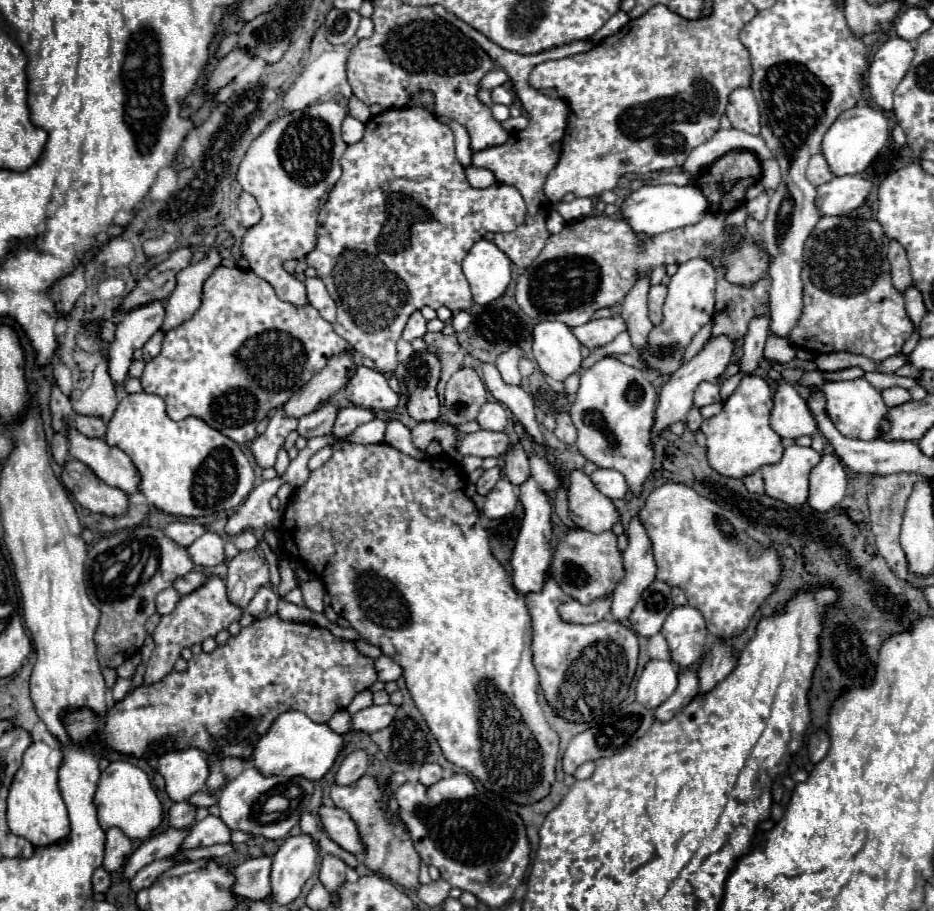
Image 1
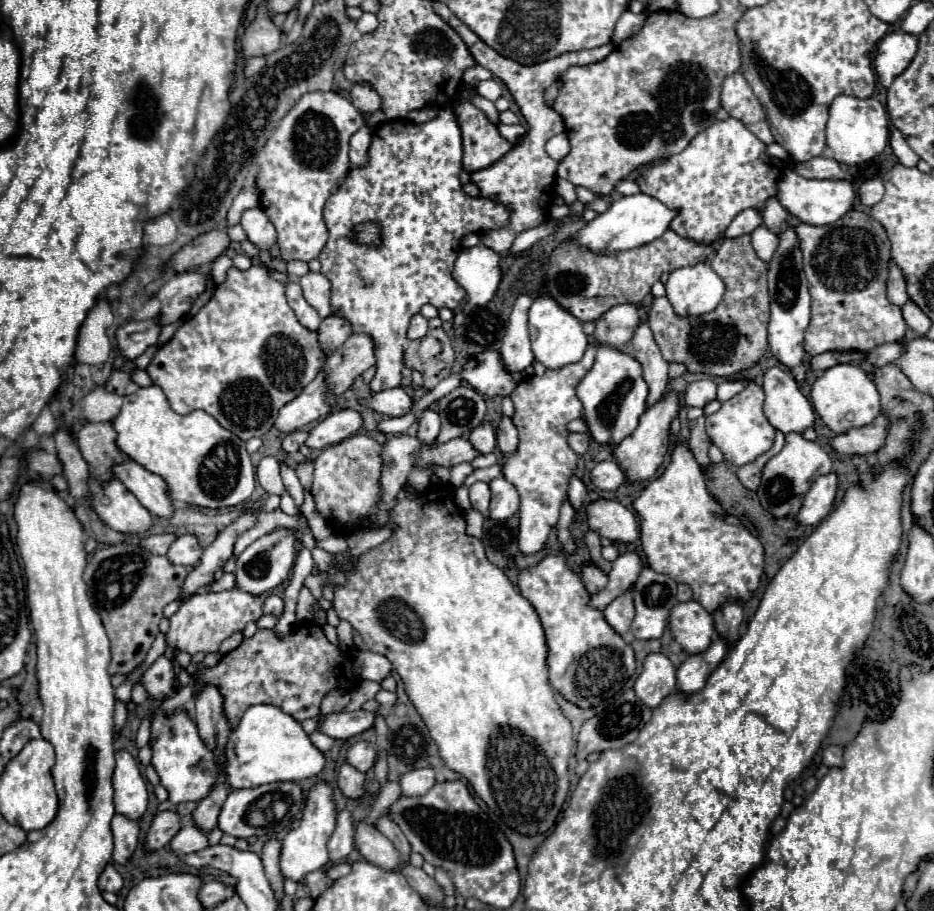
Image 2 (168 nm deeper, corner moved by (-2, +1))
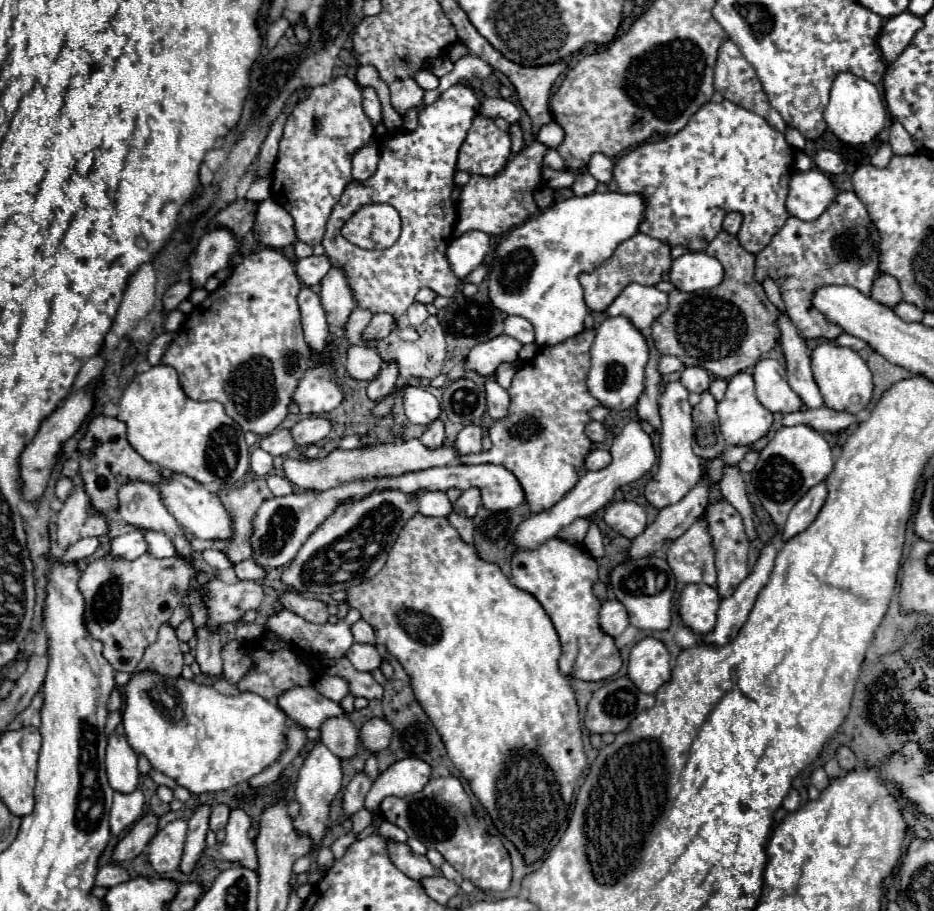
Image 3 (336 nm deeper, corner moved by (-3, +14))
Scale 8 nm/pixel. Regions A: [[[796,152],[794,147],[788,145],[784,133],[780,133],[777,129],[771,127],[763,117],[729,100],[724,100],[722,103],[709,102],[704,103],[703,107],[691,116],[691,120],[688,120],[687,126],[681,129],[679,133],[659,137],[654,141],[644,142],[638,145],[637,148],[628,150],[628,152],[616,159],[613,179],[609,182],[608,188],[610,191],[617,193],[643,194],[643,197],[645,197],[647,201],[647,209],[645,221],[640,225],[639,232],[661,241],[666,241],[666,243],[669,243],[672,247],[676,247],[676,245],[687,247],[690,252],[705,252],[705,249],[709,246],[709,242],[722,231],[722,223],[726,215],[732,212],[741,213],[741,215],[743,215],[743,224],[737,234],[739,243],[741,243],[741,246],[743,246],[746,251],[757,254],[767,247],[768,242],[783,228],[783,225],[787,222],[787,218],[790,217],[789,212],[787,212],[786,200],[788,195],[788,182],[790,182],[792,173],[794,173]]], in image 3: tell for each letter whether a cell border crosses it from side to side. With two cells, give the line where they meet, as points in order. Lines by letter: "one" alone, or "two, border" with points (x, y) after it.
A: one

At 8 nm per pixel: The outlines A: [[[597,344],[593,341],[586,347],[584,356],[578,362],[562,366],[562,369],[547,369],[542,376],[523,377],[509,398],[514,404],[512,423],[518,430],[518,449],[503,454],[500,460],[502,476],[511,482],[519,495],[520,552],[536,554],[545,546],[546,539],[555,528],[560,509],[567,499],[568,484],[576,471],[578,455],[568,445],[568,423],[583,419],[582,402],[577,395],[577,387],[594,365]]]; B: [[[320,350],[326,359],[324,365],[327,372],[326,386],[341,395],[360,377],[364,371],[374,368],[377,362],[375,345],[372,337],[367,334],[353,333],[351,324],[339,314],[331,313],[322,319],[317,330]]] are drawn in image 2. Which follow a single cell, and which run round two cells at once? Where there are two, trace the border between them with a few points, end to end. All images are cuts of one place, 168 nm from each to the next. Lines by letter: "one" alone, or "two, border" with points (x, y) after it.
A: one
B: two, border (352, 332), (339, 346), (326, 360)

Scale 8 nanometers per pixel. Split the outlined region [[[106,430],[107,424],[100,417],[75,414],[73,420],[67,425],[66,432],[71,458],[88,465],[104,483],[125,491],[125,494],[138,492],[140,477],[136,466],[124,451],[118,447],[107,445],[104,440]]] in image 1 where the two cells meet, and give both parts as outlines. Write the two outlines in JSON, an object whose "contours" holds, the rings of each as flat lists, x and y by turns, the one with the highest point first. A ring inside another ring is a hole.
{"contours":[[[75,414,72,422,77,431,88,438,104,438,106,434,107,424,100,417]],[[72,421,67,425,66,437,71,458,88,465,104,483,125,491,125,494,138,492,138,470,124,451,107,445,104,438,82,435]]]}

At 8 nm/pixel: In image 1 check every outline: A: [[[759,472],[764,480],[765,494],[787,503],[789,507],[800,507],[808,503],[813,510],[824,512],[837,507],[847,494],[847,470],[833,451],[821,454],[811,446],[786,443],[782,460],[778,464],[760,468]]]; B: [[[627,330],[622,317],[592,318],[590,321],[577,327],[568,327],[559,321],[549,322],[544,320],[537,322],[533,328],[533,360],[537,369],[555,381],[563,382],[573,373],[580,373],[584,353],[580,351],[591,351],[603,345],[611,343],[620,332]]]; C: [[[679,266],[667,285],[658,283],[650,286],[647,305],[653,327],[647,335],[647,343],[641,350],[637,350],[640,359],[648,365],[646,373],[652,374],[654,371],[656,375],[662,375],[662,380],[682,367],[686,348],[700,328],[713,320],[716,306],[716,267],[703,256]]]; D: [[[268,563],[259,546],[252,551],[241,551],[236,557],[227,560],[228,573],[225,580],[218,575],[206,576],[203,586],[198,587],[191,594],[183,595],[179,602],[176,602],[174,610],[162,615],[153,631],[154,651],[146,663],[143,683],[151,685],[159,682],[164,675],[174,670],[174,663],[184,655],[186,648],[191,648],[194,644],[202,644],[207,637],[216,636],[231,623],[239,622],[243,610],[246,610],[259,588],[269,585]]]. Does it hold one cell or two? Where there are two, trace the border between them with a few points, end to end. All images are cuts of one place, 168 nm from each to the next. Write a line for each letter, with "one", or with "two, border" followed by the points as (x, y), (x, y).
A: two, border (821, 454), (808, 475), (807, 502)
B: two, border (571, 327), (571, 332), (584, 349)
C: two, border (667, 285), (666, 296), (661, 309), (661, 320), (653, 325)
D: two, border (225, 580), (227, 598), (242, 610)

